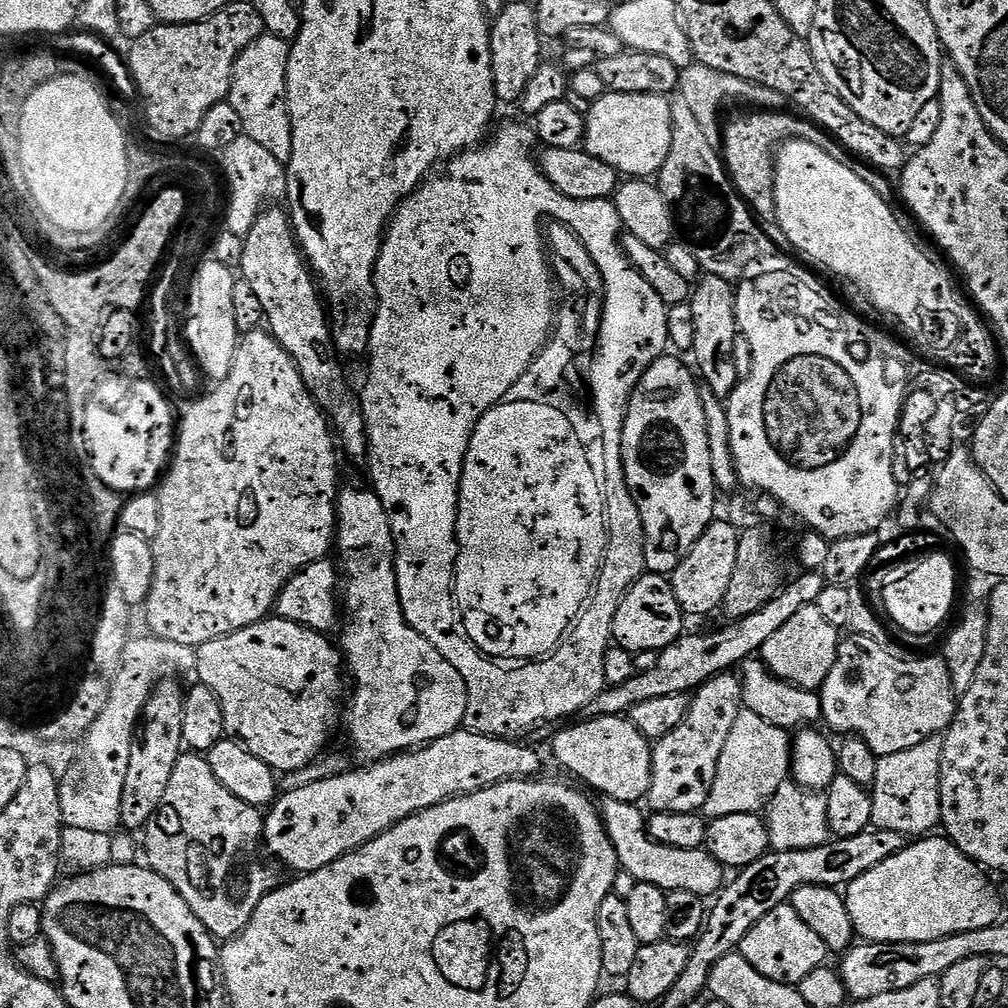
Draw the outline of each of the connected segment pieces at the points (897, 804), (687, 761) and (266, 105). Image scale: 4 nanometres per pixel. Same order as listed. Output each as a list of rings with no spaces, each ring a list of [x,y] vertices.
[[[943,735],[926,738],[919,746],[880,757],[876,782],[871,789],[872,822],[882,830],[894,830],[909,838],[920,838],[940,824],[940,775]]]
[[[735,671],[719,672],[696,689],[686,718],[670,734],[652,744],[652,773],[646,797],[652,812],[690,814],[704,809],[718,774],[718,758],[722,758],[726,738],[730,738],[730,730],[742,711],[743,695],[744,682]]]
[[[267,34],[250,42],[250,46],[246,46],[246,50],[242,50],[234,62],[232,85],[227,98],[235,113],[242,118],[243,135],[254,139],[285,166],[290,162],[290,154],[294,151],[286,90],[289,47],[289,41]]]

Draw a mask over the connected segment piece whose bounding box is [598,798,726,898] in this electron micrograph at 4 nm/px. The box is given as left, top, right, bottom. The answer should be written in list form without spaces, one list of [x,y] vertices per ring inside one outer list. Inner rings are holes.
[[[607,798],[598,804],[600,816],[604,820],[604,829],[620,859],[621,869],[629,872],[637,884],[653,884],[663,892],[690,890],[690,894],[698,894],[705,898],[715,897],[726,883],[726,869],[719,864],[704,848],[694,850],[678,850],[678,846],[659,844],[652,840],[648,833],[648,821],[643,807],[627,804]]]

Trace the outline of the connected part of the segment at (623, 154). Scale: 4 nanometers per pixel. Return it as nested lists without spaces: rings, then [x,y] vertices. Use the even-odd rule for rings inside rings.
[[[605,91],[603,96],[592,101],[592,109],[584,122],[585,152],[594,154],[594,158],[602,158],[602,162],[614,166],[614,170],[624,178],[652,178],[659,173],[666,162],[666,154],[670,154],[672,141],[672,100],[666,96],[654,94],[618,94]]]

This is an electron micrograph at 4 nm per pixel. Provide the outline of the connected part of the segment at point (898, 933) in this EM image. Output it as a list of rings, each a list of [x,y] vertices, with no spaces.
[[[928,834],[923,838],[917,839],[915,842],[909,843],[908,847],[903,848],[898,854],[886,858],[886,862],[878,862],[878,866],[874,866],[874,870],[866,870],[866,874],[854,878],[854,882],[846,885],[846,891],[843,893],[846,910],[850,910],[850,918],[854,922],[857,937],[861,941],[871,942],[873,944],[889,944],[890,942],[934,942],[934,938],[946,938],[950,934],[958,934],[959,932],[993,928],[996,924],[1000,923],[1002,919],[1002,913],[1000,913],[1000,892],[992,885],[991,878],[993,879],[993,877],[981,865],[977,864],[976,861],[968,857],[965,852],[958,850],[956,843],[948,839],[947,835],[936,835]]]

